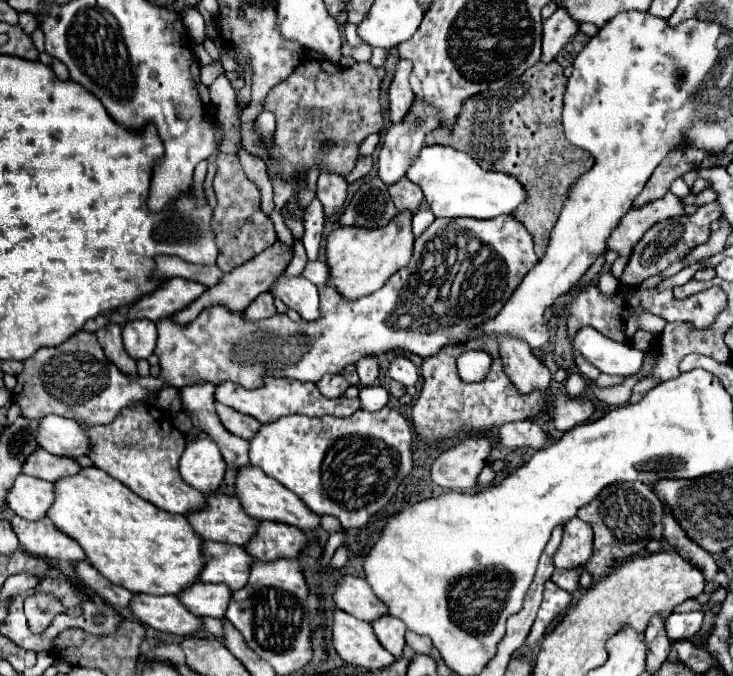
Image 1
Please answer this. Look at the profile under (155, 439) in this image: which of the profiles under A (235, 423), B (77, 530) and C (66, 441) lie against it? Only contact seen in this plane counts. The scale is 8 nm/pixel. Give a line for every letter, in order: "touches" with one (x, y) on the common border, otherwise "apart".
A: apart
B: touches (136, 493)
C: touches (91, 441)

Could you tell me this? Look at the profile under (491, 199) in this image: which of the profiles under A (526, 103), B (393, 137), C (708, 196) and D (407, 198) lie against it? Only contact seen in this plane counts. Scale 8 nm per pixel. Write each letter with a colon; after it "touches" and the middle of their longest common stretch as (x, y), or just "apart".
A: touches (486, 169)
B: touches (411, 161)
C: apart
D: touches (417, 185)

